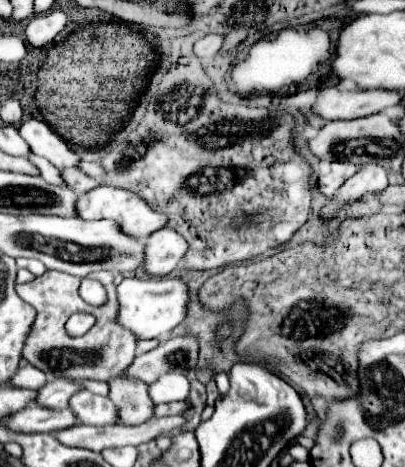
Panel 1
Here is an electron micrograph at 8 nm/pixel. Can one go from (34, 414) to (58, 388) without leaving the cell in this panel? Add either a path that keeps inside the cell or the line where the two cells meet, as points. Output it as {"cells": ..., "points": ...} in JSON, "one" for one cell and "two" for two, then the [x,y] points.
{"cells":"two","points":[[36,404],[47,406],[49,409],[56,410],[70,408]]}

